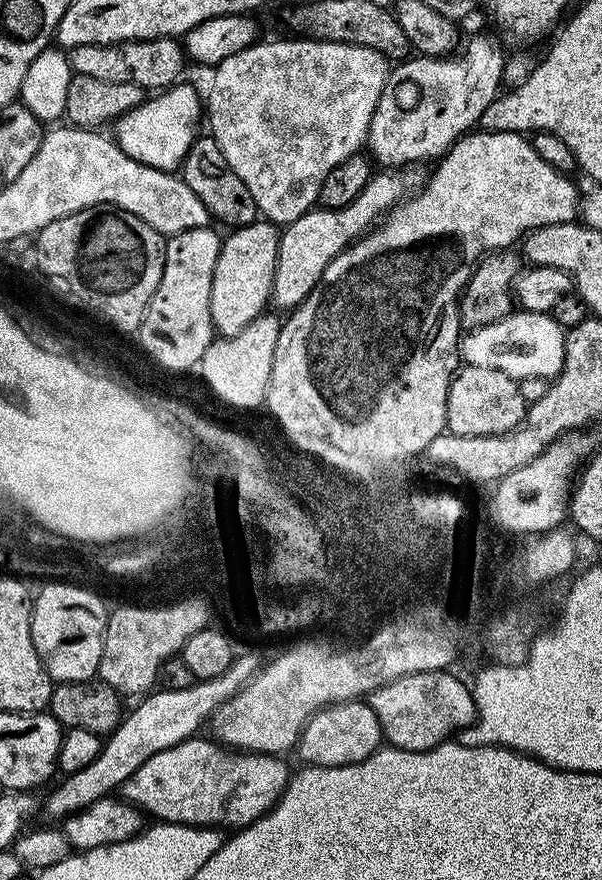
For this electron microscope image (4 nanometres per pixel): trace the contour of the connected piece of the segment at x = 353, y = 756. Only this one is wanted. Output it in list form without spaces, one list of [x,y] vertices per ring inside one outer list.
[[[362,700],[348,701],[324,708],[311,716],[297,740],[296,754],[311,767],[356,765],[376,752],[383,738],[381,724],[370,705]]]

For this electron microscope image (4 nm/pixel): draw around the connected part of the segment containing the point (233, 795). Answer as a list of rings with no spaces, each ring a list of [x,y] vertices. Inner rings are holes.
[[[189,738],[166,750],[158,750],[148,764],[138,766],[118,792],[141,813],[153,812],[165,824],[191,824],[202,828],[239,830],[275,808],[286,790],[290,771],[276,754],[225,750],[217,743]],[[152,768],[152,788],[148,771]]]

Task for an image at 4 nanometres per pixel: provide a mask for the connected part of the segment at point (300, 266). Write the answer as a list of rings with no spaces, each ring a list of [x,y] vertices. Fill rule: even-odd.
[[[405,166],[399,170],[377,171],[368,185],[360,191],[358,198],[354,198],[354,202],[341,208],[313,207],[311,211],[287,225],[280,232],[271,303],[276,303],[283,310],[291,310],[301,304],[314,290],[326,266],[339,252],[349,248],[353,240],[360,239],[401,200],[413,195],[425,183],[425,173],[420,173],[420,170],[416,166]]]

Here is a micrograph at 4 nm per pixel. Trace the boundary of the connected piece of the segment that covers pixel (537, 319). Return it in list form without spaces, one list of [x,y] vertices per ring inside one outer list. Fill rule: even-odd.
[[[513,310],[498,322],[465,331],[460,338],[460,358],[464,364],[502,370],[517,382],[528,378],[548,382],[563,368],[565,333],[549,313]]]

